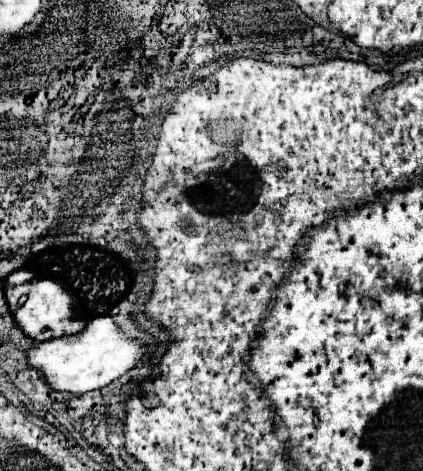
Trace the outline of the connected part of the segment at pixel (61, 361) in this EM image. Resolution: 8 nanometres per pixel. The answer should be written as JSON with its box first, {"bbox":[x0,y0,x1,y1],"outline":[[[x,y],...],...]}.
{"bbox":[28,316,144,394],"outline":[[[112,316],[92,318],[86,328],[72,336],[52,338],[46,342],[36,342],[28,352],[30,368],[36,368],[44,382],[56,392],[84,394],[90,390],[98,390],[118,380],[122,374],[132,370],[136,362],[142,358],[144,348],[138,340],[130,340],[118,332]]]}

